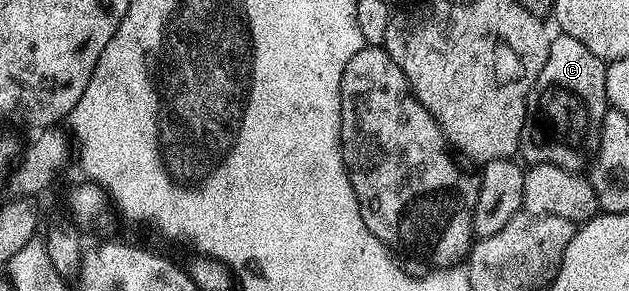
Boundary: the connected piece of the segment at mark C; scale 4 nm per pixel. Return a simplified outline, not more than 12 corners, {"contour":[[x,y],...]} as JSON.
{"contour":[[558,32],[519,157],[581,171],[601,138],[606,62]]}

